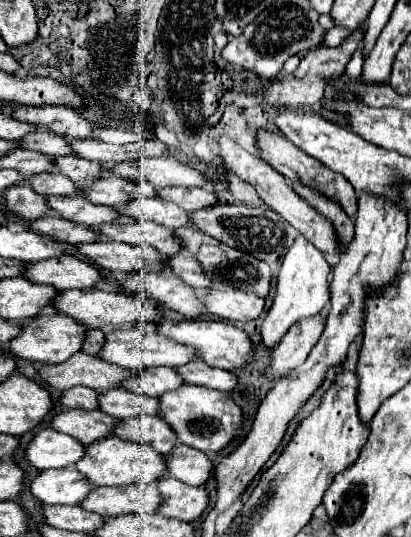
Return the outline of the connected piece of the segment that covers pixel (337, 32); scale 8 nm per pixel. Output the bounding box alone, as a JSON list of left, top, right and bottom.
[323,27,351,47]

